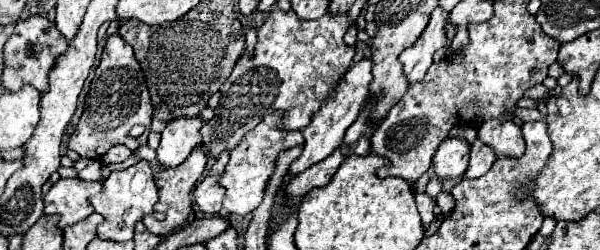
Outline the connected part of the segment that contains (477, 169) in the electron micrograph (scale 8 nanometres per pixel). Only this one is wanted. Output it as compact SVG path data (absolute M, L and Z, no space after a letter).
M478 138L472 144L472 152L470 152L470 166L466 170L466 178L480 178L482 174L486 174L492 164L494 164L496 156L492 154L490 146L484 146L484 142L480 142Z

